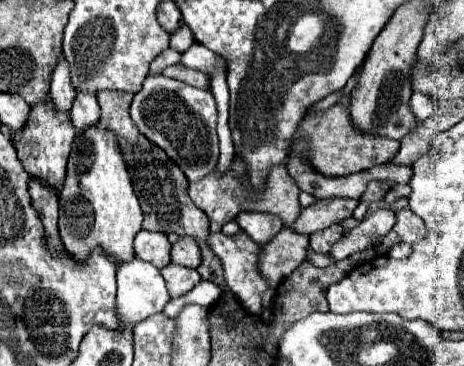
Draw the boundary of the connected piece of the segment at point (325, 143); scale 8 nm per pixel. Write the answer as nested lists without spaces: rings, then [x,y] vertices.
[[[333,105],[325,111],[307,111],[305,117],[301,119],[293,139],[291,139],[291,153],[297,145],[297,141],[307,141],[309,149],[307,149],[307,159],[313,165],[313,169],[321,175],[327,177],[343,177],[343,175],[353,175],[365,169],[371,169],[375,165],[383,165],[387,163],[399,149],[399,143],[387,137],[377,137],[377,135],[369,135],[361,129],[357,129],[355,125],[351,125],[351,117],[347,107],[341,105]]]

